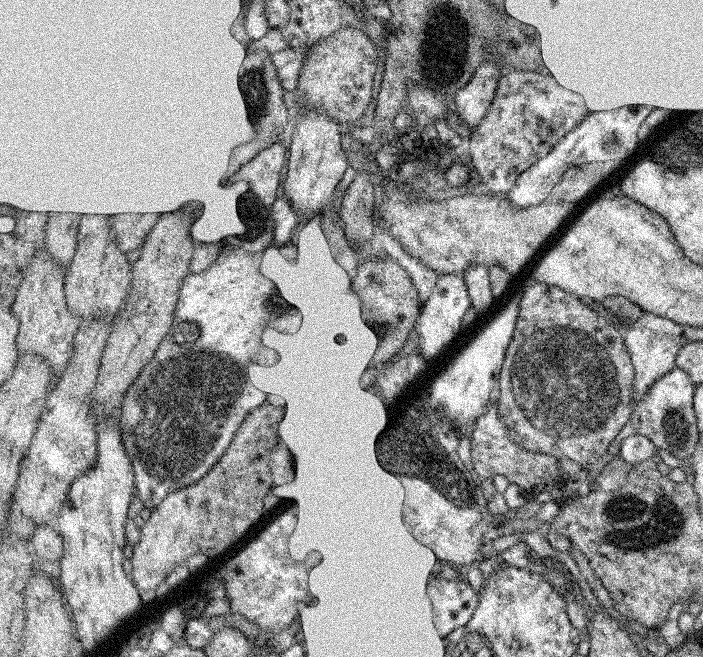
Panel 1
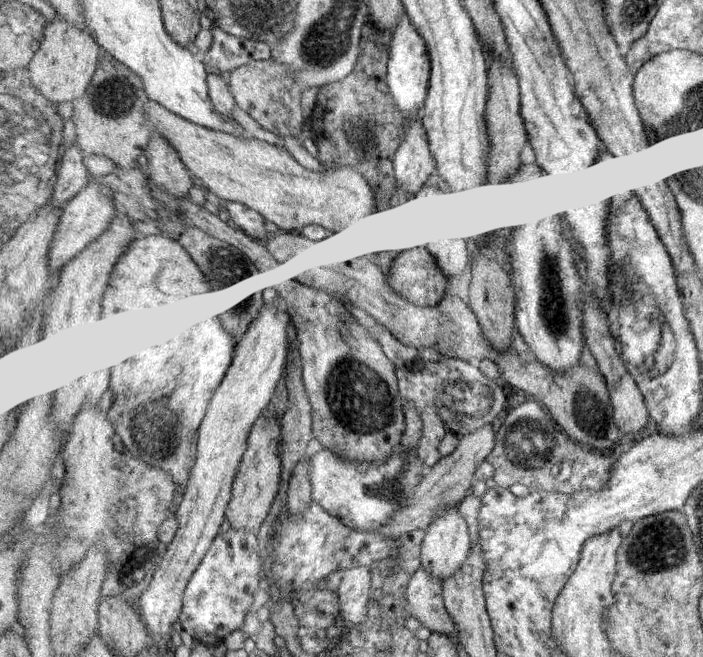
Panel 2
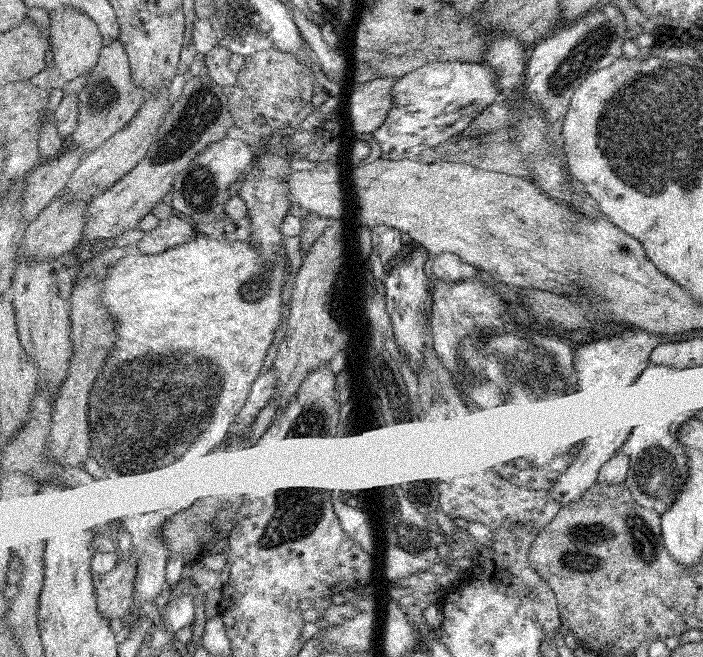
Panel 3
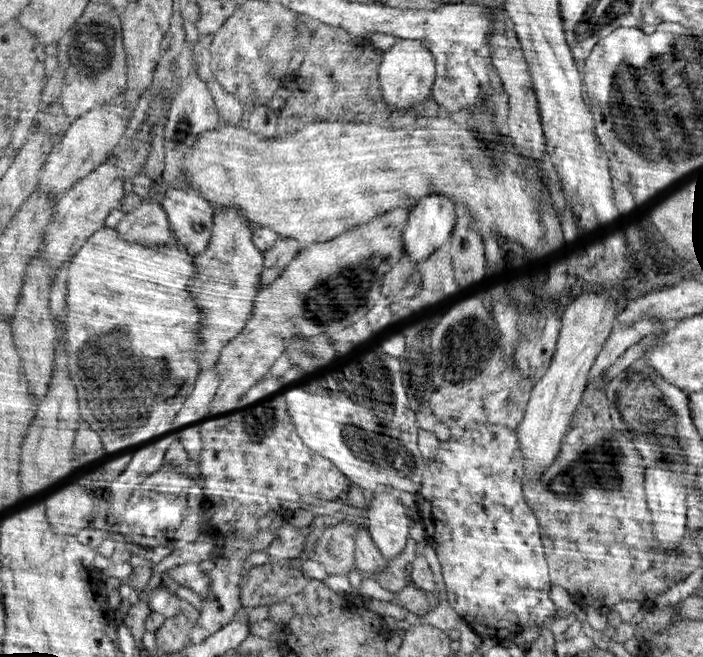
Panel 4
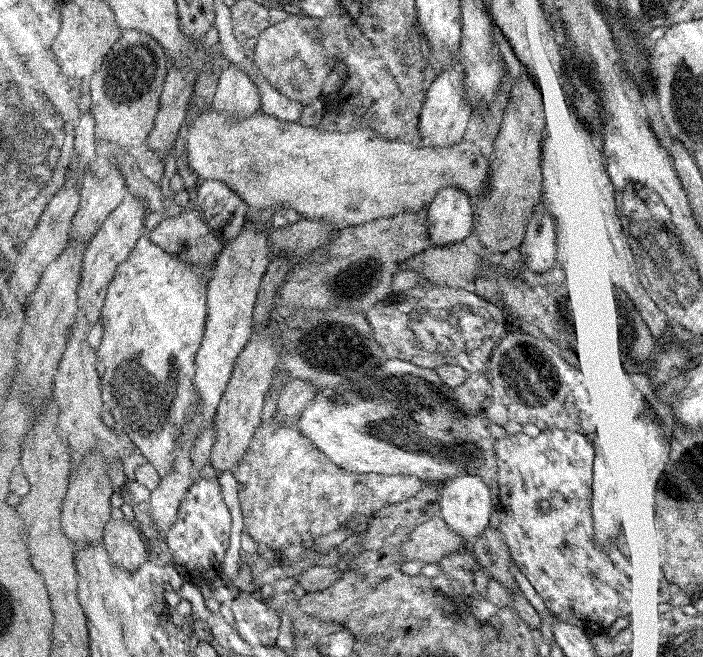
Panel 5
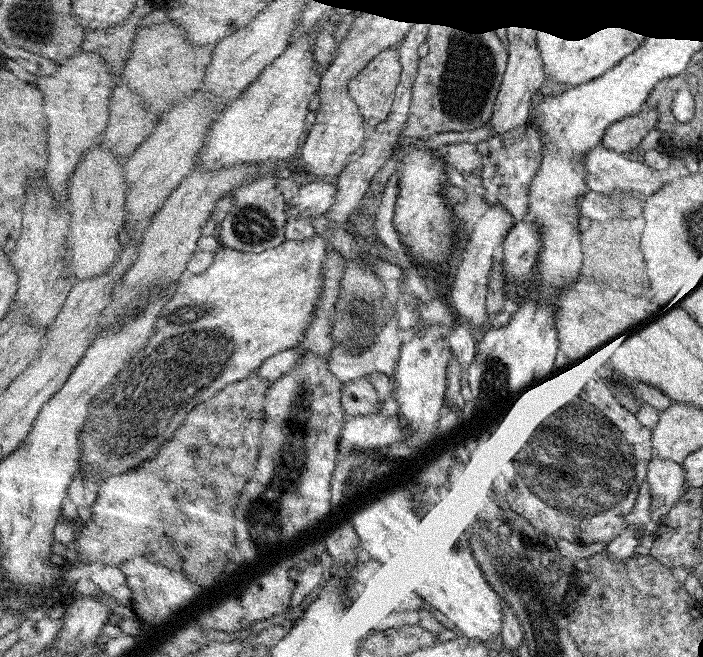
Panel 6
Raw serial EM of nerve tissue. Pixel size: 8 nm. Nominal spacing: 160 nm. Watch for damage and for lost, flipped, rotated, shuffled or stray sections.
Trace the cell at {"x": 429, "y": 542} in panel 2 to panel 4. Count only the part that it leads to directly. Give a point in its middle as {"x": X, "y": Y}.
{"x": 388, "y": 521}

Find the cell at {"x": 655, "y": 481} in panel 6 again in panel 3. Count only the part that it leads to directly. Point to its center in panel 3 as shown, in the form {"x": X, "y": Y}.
{"x": 659, "y": 470}

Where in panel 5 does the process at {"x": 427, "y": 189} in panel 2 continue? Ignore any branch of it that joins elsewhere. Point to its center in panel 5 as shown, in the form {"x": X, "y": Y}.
{"x": 453, "y": 218}

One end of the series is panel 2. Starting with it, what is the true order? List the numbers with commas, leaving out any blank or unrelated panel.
2, 5, 4, 3, 1, 6

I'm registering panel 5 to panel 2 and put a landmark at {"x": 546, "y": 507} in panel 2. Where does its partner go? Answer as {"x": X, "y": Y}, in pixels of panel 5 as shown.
{"x": 555, "y": 442}

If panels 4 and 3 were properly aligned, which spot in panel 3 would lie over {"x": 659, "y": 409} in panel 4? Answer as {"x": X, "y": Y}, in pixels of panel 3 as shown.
{"x": 682, "y": 487}

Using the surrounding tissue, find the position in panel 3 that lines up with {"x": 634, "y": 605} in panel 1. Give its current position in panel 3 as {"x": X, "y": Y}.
{"x": 603, "y": 629}

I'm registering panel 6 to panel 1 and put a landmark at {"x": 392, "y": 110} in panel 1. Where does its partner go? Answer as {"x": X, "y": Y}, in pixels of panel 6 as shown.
{"x": 411, "y": 134}

